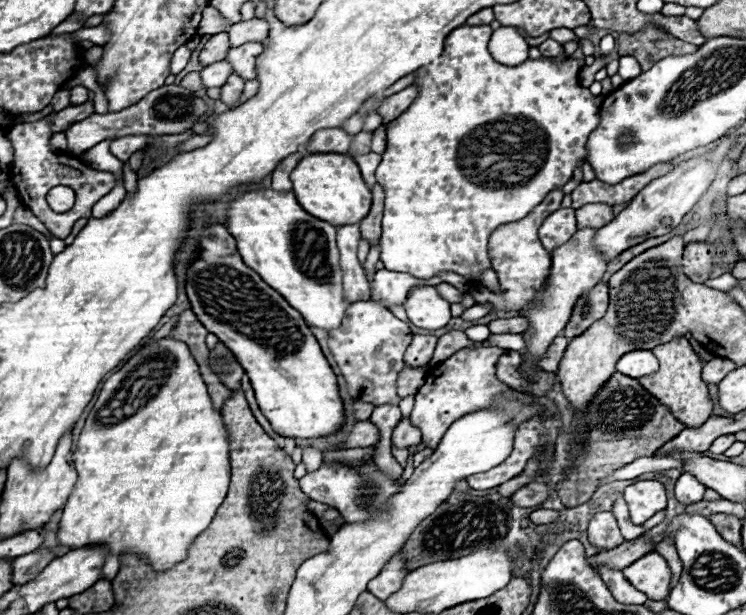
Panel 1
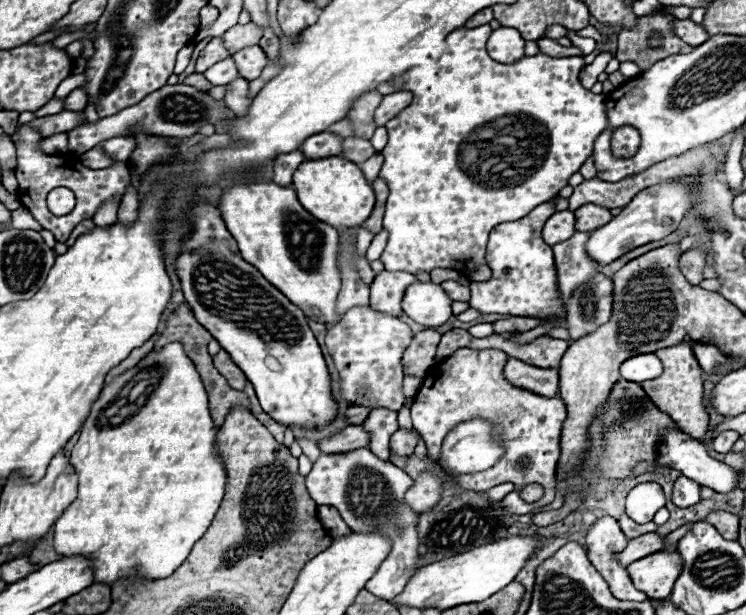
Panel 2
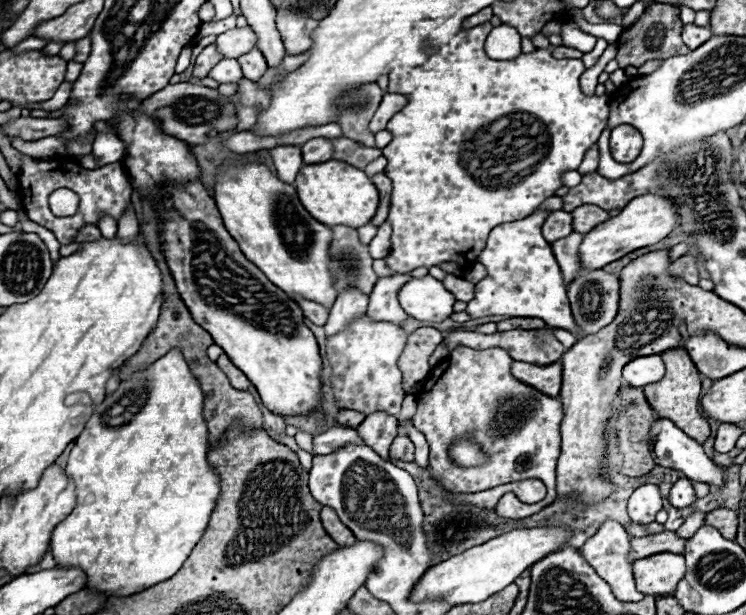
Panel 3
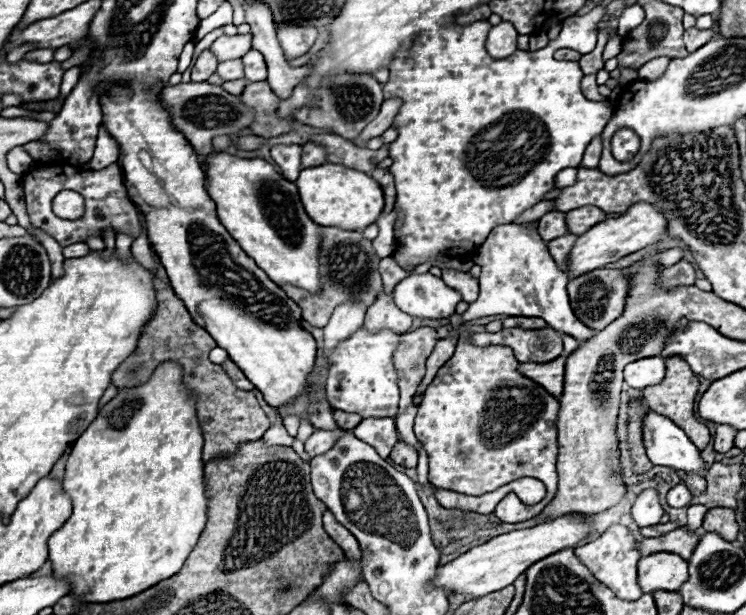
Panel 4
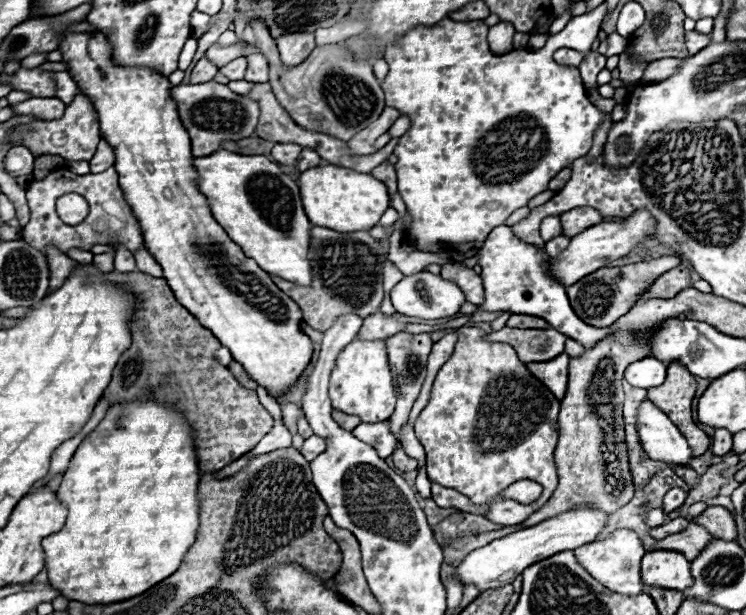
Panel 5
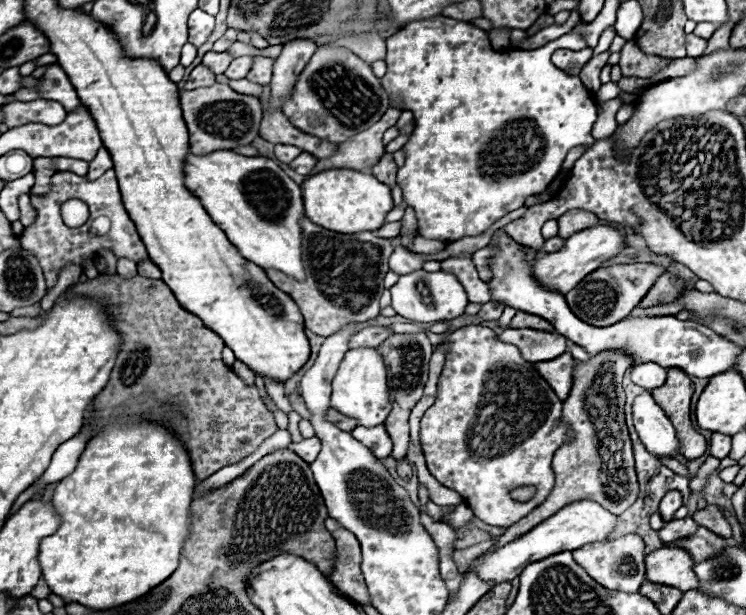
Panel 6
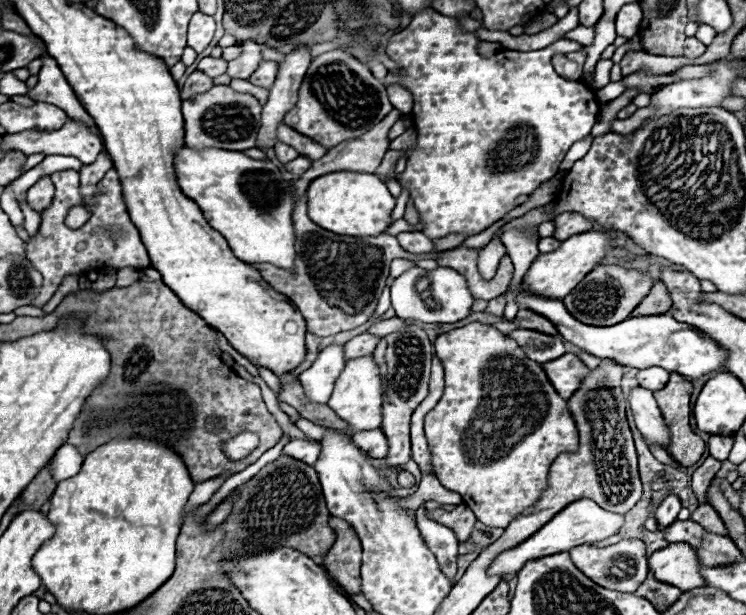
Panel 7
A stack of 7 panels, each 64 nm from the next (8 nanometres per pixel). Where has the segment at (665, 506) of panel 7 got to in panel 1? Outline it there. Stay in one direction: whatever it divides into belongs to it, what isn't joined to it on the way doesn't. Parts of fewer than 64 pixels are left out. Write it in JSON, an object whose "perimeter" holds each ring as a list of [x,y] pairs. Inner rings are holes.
{"perimeter":[[[684,472],[678,482],[676,482],[676,500],[680,500],[682,504],[694,504],[700,502],[704,498],[706,486],[700,484],[692,474]]]}

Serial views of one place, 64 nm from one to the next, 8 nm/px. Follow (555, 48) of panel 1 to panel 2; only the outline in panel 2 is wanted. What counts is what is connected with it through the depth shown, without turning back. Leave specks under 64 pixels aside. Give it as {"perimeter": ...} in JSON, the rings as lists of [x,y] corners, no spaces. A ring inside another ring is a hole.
{"perimeter":[[[540,38],[536,41],[538,46],[540,46],[540,52],[542,54],[548,54],[552,58],[566,58],[566,56],[582,56],[582,52],[578,48],[564,48],[560,44],[556,44],[554,40],[550,38]]]}

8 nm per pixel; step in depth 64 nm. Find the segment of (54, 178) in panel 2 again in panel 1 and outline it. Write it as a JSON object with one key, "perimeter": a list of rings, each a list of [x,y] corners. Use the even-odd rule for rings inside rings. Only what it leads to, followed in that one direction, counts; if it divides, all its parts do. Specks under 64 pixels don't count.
{"perimeter":[[[42,118],[42,120],[36,120],[36,122],[18,124],[18,126],[8,130],[6,136],[8,136],[8,140],[12,144],[12,150],[14,150],[14,160],[12,160],[12,166],[10,166],[10,178],[12,178],[12,182],[18,190],[24,206],[30,208],[34,212],[34,216],[38,216],[54,236],[64,240],[70,234],[70,228],[74,226],[76,220],[90,218],[92,206],[114,188],[116,178],[110,172],[88,168],[88,166],[84,166],[82,162],[78,162],[74,158],[64,158],[64,162],[58,162],[62,158],[56,156],[48,146],[50,136],[52,136],[50,126],[52,126],[52,120]],[[58,184],[70,186],[76,192],[74,208],[68,210],[68,212],[60,212],[60,214],[54,212],[54,210],[48,210],[48,204],[46,204],[48,190],[52,190]]]}

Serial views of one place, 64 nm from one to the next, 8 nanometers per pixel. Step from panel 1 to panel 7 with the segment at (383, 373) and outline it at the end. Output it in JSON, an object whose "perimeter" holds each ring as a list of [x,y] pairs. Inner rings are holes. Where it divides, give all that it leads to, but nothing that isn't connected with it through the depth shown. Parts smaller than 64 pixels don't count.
{"perimeter":[[[366,354],[360,358],[348,360],[342,374],[338,376],[338,380],[334,384],[334,392],[332,392],[332,398],[328,400],[328,406],[342,420],[348,420],[350,432],[360,432],[360,430],[380,428],[382,404],[384,404],[384,400],[382,400],[382,378],[380,378],[380,370],[374,362],[374,356]]]}

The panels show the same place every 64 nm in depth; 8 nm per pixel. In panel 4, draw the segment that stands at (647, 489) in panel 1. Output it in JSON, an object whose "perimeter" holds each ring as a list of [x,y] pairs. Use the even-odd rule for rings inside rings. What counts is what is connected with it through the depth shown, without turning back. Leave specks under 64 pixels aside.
{"perimeter":[[[648,488],[648,490],[642,490],[634,504],[632,504],[632,518],[636,520],[638,526],[652,526],[652,524],[658,524],[660,522],[660,516],[664,514],[660,502],[658,502],[658,494],[656,490]]]}

